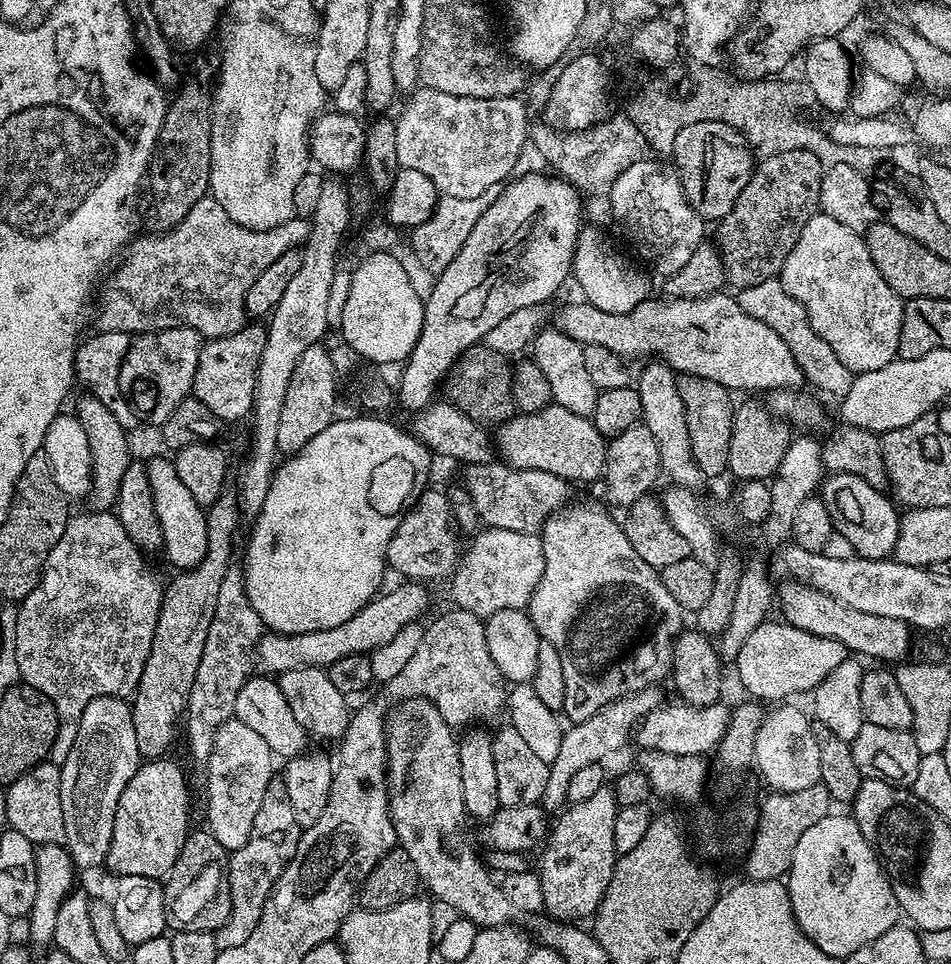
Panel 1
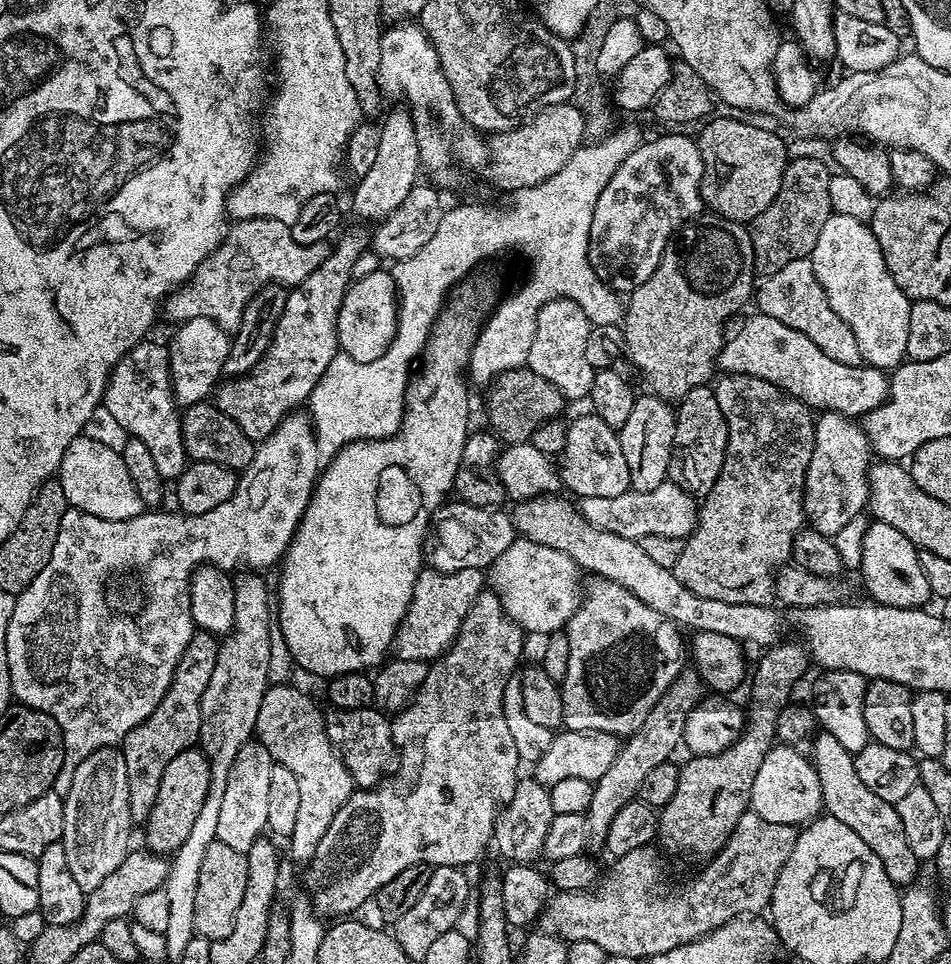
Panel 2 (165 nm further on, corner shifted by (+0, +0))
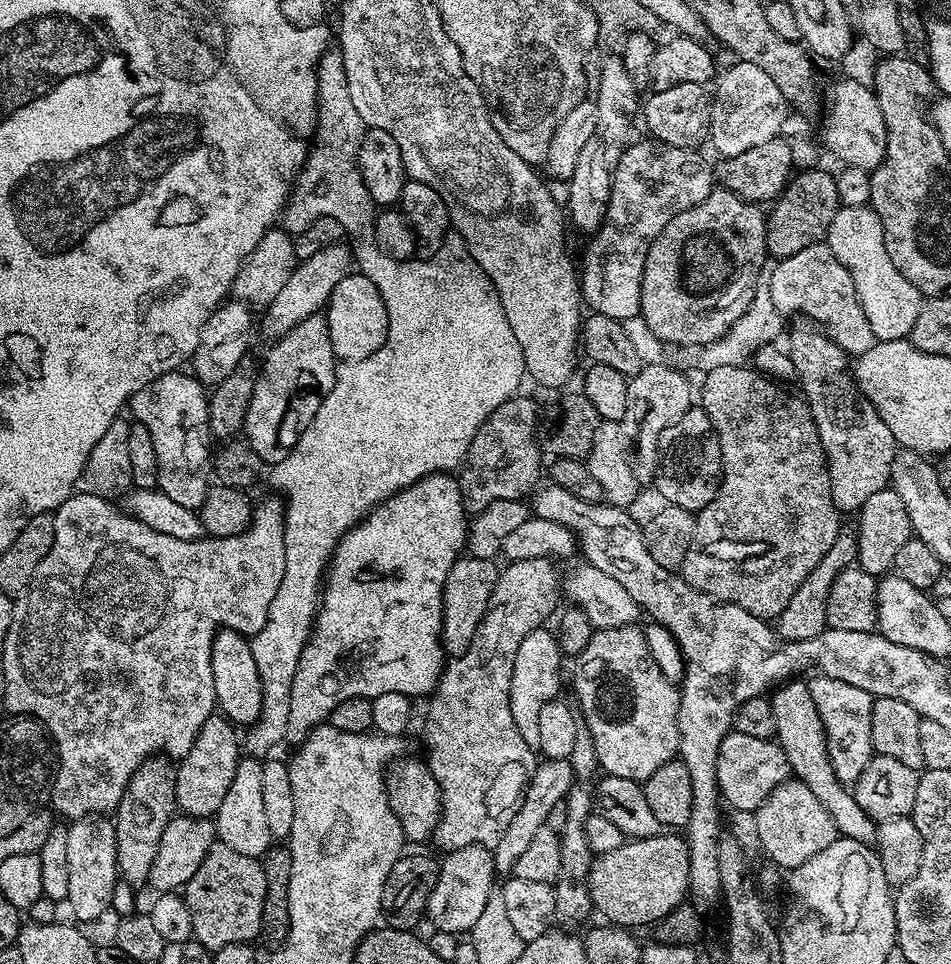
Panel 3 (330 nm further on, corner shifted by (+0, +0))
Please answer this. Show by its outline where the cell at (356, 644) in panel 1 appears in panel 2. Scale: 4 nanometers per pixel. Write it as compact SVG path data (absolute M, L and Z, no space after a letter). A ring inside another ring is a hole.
M429 567L421 569L411 592L411 602L392 640L391 651L395 659L425 662L439 659L456 640L470 606L485 586L486 576L479 568L466 567L454 572L434 571Z

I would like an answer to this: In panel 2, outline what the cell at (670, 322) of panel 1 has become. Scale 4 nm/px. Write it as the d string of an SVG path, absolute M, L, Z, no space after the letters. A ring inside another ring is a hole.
M755 314L736 333L729 335L720 348L718 368L721 373L750 374L778 386L786 394L798 398L813 410L837 412L858 418L874 410L888 396L889 377L885 369L865 363L845 366L834 362L823 350L818 350L806 334L790 330L786 322Z

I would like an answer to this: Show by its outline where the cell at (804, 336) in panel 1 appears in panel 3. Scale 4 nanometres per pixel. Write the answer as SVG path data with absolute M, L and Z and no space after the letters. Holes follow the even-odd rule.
M827 243L806 246L796 254L777 259L775 264L776 269L767 273L766 286L781 316L792 318L803 314L807 319L815 320L824 333L852 358L866 354L866 350L876 344L877 338L874 330L870 330L866 310L862 310L862 302L858 302L854 278L850 278L850 270L834 258Z

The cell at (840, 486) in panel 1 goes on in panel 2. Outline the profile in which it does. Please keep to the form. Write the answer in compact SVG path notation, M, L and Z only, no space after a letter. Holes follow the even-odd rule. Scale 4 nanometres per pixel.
M872 520L866 530L866 536L862 538L862 562L858 575L864 579L864 588L872 595L869 597L882 606L924 608L927 600L933 599L930 582L926 582L926 574L922 574L922 566L918 562L918 550L910 542L910 538L906 538L906 534L894 530L894 526L886 526L886 522L881 520Z

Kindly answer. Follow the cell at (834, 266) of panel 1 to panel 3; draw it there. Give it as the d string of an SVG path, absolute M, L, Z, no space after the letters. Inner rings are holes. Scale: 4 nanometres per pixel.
M870 206L840 207L834 214L834 222L830 222L828 227L826 243L834 258L838 258L838 262L850 270L858 302L862 302L862 310L866 310L870 330L874 330L877 340L903 340L911 337L922 297L911 282L902 278L898 266L890 262L882 234L882 222L875 210Z

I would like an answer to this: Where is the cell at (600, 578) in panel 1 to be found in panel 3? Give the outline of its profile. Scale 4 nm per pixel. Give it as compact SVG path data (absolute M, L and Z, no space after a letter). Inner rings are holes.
M627 624L621 628L595 629L590 644L586 646L586 650L582 650L580 656L575 657L574 664L574 704L590 730L590 738L594 738L594 750L598 754L600 768L607 775L643 782L650 778L650 774L654 774L654 770L658 770L658 766L677 759L680 750L680 690L658 668L658 663L651 657L648 649L645 633L639 627Z

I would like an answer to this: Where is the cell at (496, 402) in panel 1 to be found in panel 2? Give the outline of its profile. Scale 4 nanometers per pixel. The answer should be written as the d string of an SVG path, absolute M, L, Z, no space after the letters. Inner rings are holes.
M528 367L508 370L496 377L487 389L488 397L484 400L484 408L488 411L487 427L505 445L529 443L540 426L557 419L560 411L566 407L566 401L554 382L546 382L542 374L534 374Z

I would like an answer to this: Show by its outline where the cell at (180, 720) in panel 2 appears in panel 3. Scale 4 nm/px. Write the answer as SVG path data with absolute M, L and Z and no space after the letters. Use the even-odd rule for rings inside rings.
M157 754L148 757L134 770L126 790L122 794L120 804L114 813L114 823L116 826L116 867L123 880L133 886L142 886L148 884L148 875L154 866L154 858L158 858L158 850L162 842L162 830L170 823L176 806L176 769L171 759Z

